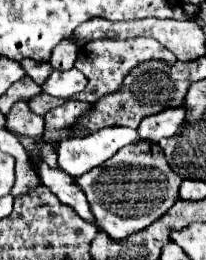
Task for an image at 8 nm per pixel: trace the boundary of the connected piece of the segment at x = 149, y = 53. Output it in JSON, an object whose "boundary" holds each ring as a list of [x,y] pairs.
{"boundary":[[[104,38],[104,40],[86,44],[78,52],[78,60],[76,60],[76,68],[88,78],[86,102],[96,102],[98,98],[116,92],[118,86],[122,84],[124,76],[128,74],[128,70],[132,70],[134,66],[138,66],[144,60],[154,60],[154,58],[164,60],[166,64],[174,64],[177,61],[176,56],[168,48],[160,46],[160,42],[156,42],[154,38],[128,38],[128,40]]]}

